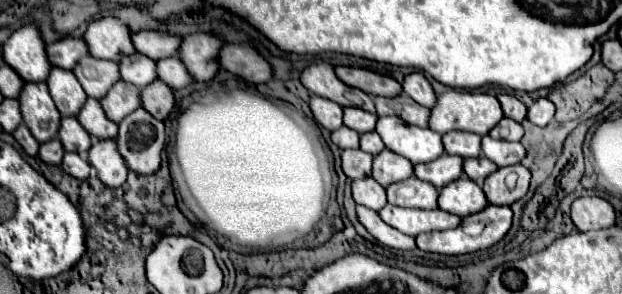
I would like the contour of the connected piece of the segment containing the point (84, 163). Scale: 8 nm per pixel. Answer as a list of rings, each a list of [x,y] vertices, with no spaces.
[[[68,152],[60,164],[70,176],[74,178],[88,178],[90,172],[92,172],[92,164],[88,164],[88,158],[82,158],[80,154],[76,152]]]

